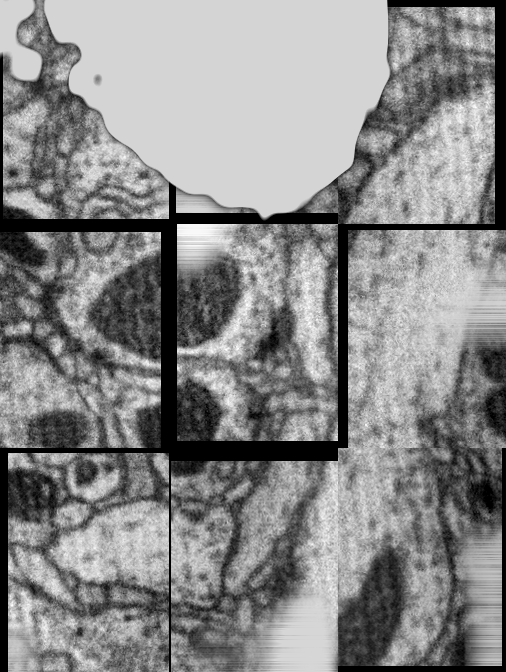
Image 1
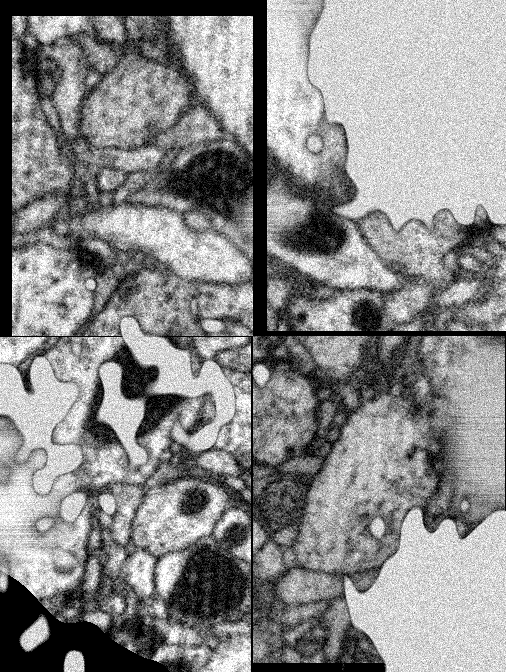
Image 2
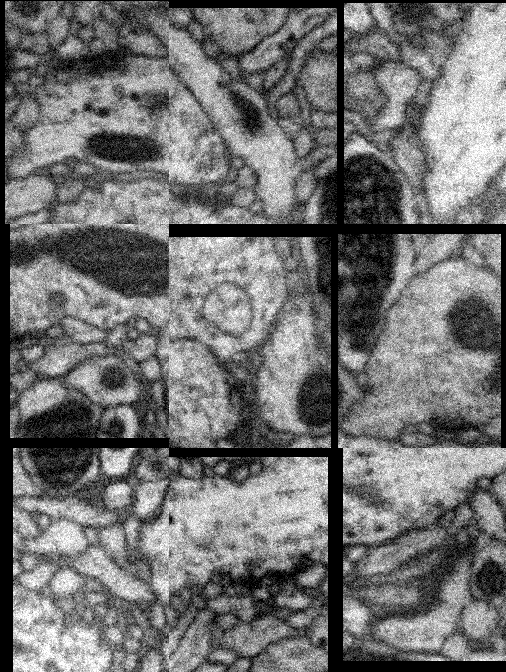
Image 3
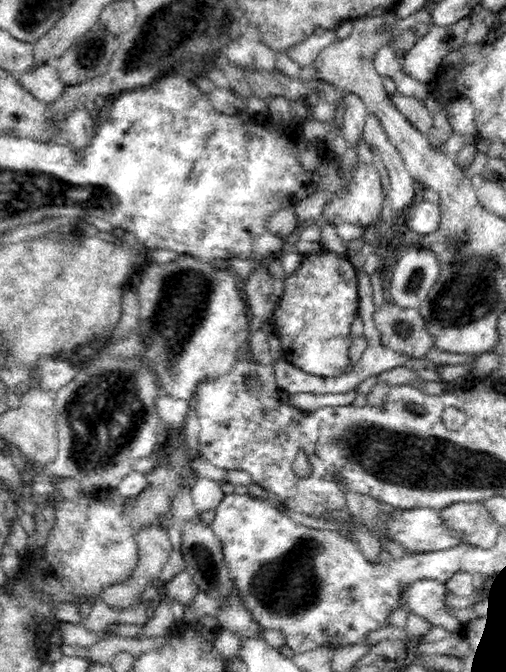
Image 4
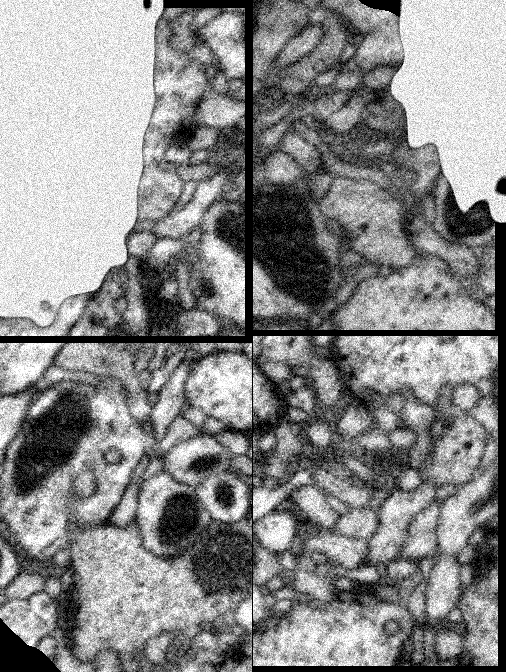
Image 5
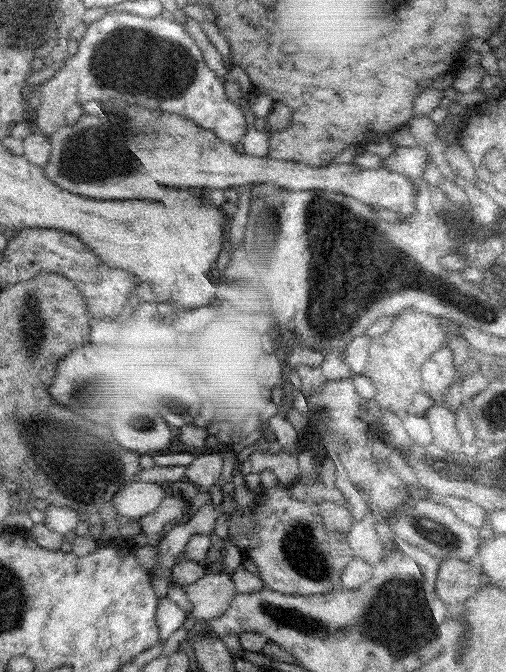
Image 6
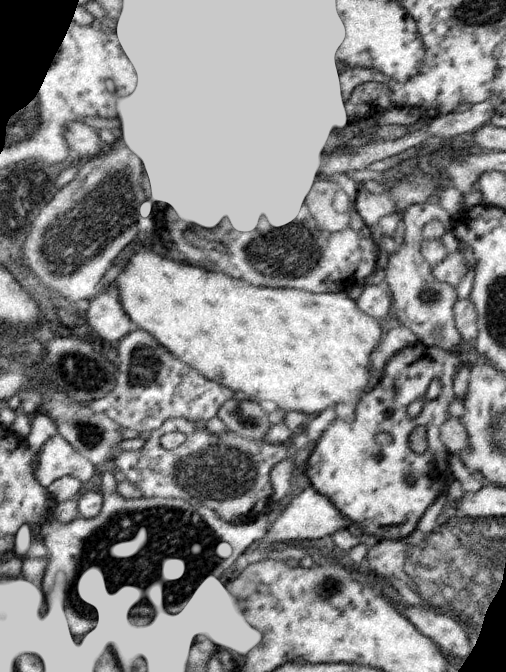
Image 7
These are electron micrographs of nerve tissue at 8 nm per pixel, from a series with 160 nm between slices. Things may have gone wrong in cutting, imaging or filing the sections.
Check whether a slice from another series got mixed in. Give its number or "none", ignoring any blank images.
7

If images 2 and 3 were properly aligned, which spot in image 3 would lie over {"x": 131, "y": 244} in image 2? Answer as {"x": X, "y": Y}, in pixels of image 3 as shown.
{"x": 245, "y": 170}

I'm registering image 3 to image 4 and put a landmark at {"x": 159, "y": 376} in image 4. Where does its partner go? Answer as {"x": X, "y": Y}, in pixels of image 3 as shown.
{"x": 325, "y": 274}

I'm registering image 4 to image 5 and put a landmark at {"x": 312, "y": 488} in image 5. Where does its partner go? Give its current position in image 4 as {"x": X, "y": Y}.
{"x": 364, "y": 203}

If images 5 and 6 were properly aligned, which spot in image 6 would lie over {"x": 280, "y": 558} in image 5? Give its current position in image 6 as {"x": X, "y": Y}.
{"x": 116, "y": 524}

